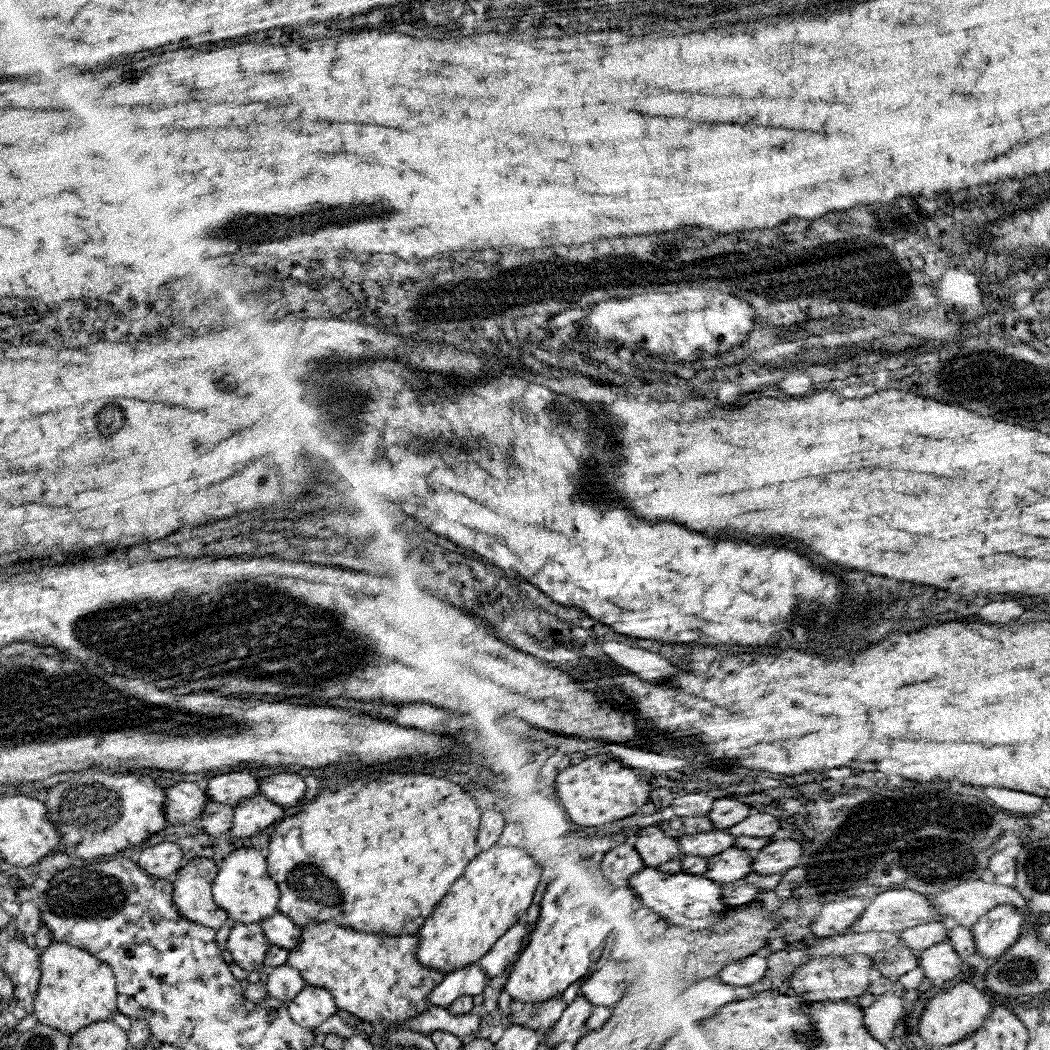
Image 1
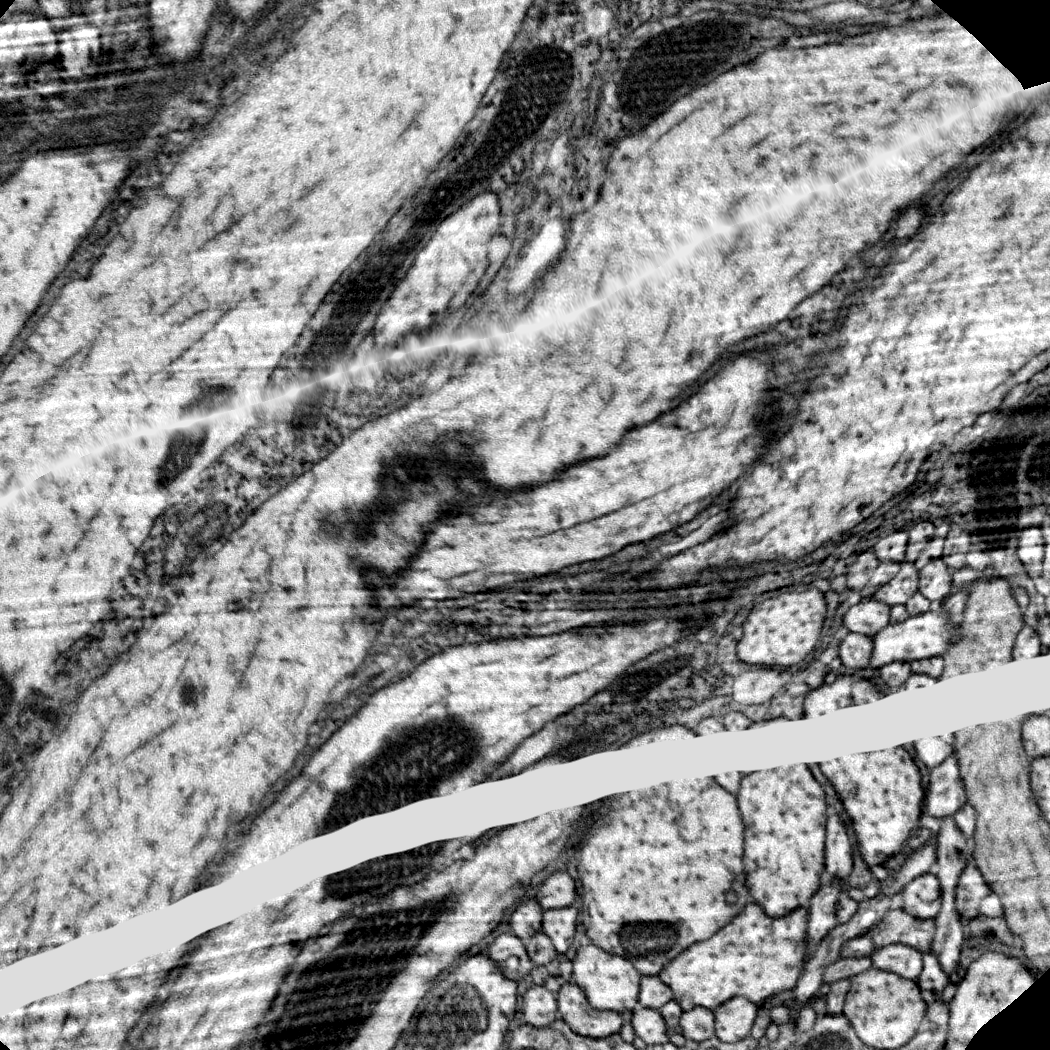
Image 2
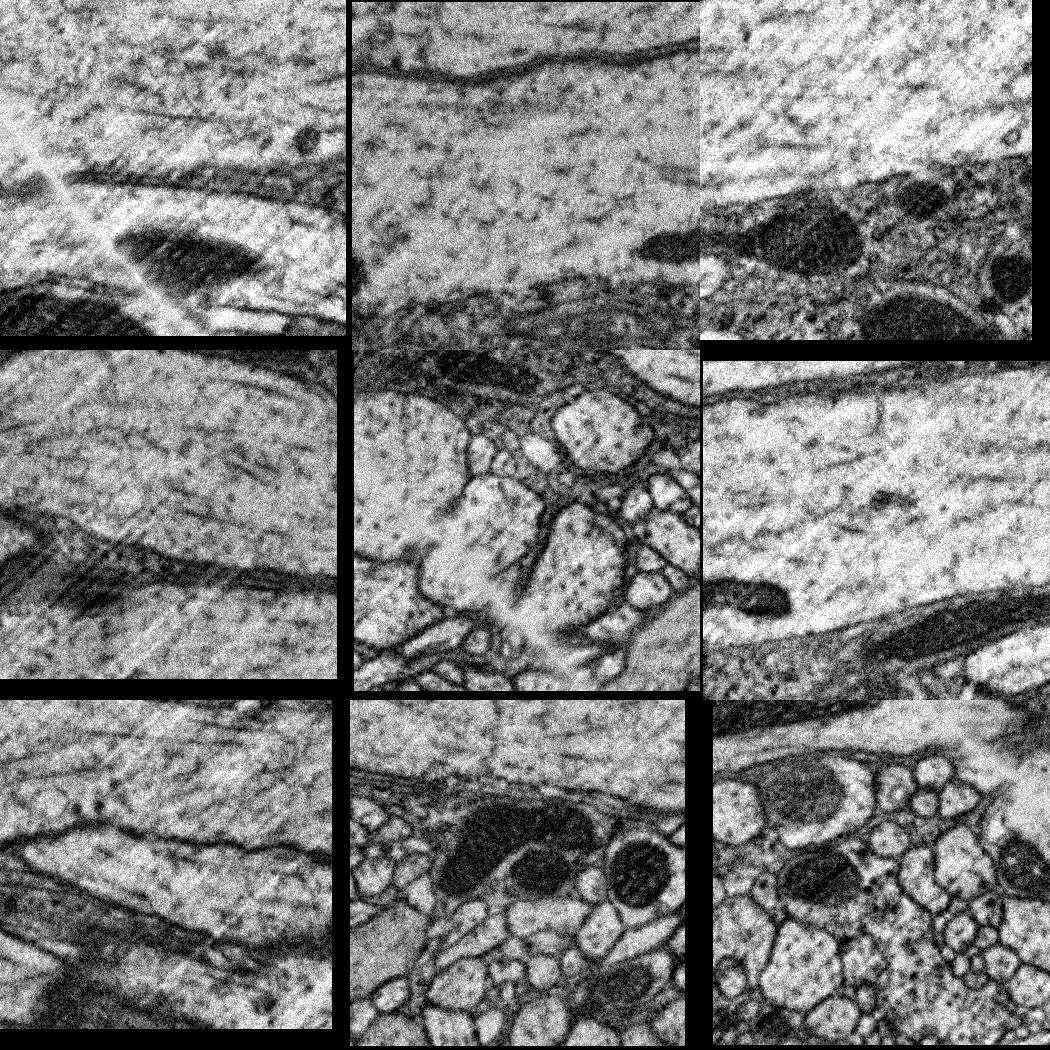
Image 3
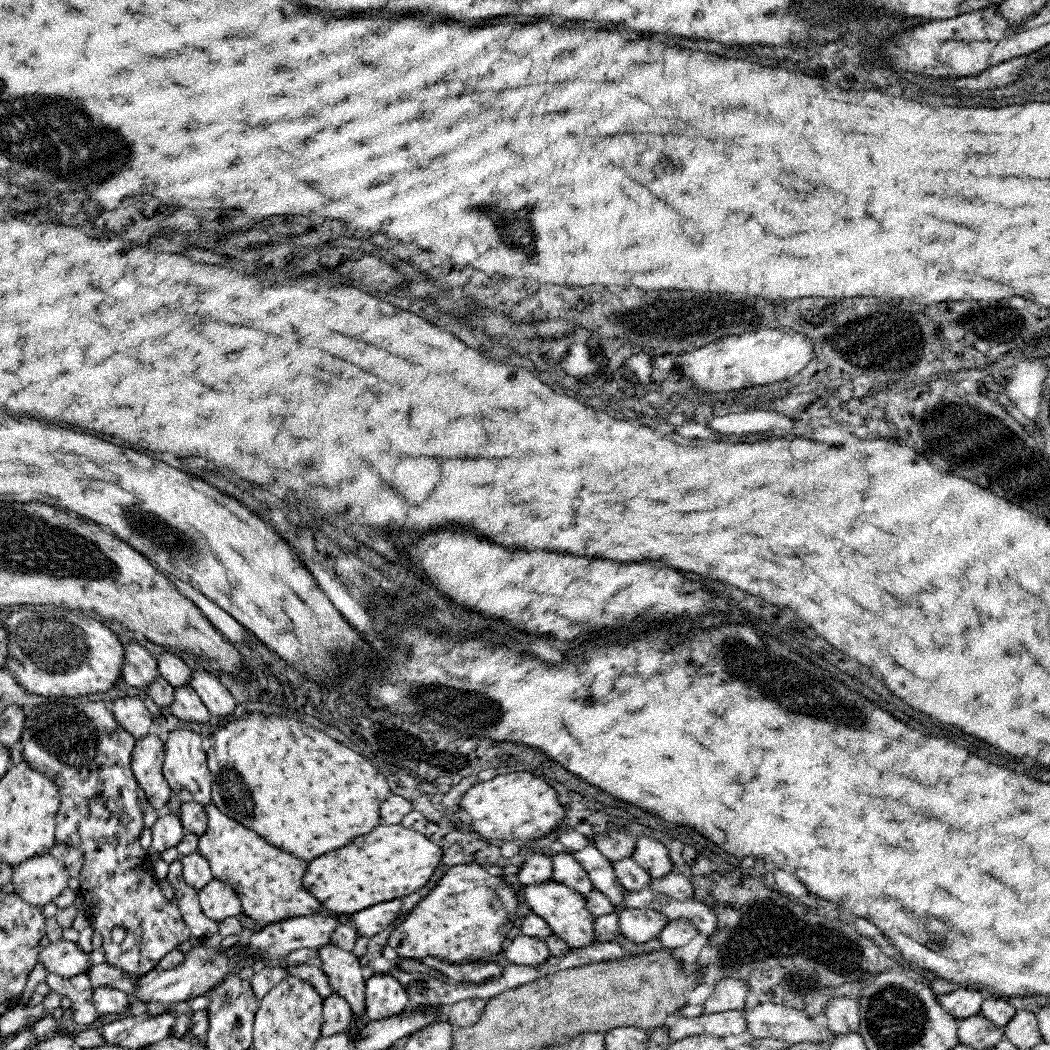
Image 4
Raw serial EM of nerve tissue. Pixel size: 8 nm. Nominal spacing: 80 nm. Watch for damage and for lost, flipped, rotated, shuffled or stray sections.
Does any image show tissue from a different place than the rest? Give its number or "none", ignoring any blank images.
none

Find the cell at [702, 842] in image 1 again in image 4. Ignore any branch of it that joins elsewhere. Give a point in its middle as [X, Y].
[600, 873]

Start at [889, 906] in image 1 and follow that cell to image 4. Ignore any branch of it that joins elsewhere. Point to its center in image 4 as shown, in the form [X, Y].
[719, 1026]

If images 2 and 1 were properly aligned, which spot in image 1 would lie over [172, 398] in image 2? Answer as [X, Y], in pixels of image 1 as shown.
[374, 185]

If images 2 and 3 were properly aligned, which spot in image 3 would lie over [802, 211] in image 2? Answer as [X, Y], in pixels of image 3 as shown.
[207, 499]

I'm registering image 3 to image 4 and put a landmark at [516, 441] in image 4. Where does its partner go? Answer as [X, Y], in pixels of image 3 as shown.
[126, 751]

